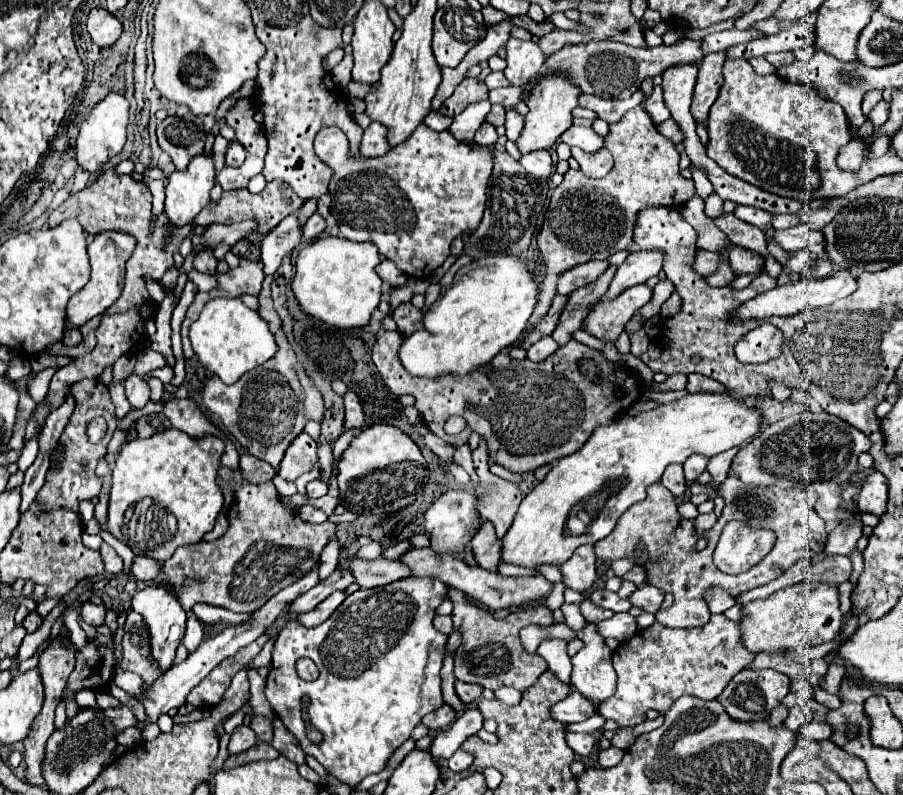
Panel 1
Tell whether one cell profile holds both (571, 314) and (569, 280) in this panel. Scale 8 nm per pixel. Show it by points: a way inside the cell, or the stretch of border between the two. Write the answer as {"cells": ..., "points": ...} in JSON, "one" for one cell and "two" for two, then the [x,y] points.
{"cells":"two","points":[[567,296],[578,287],[583,287],[585,284],[596,280],[597,276],[606,271],[609,264]]}

